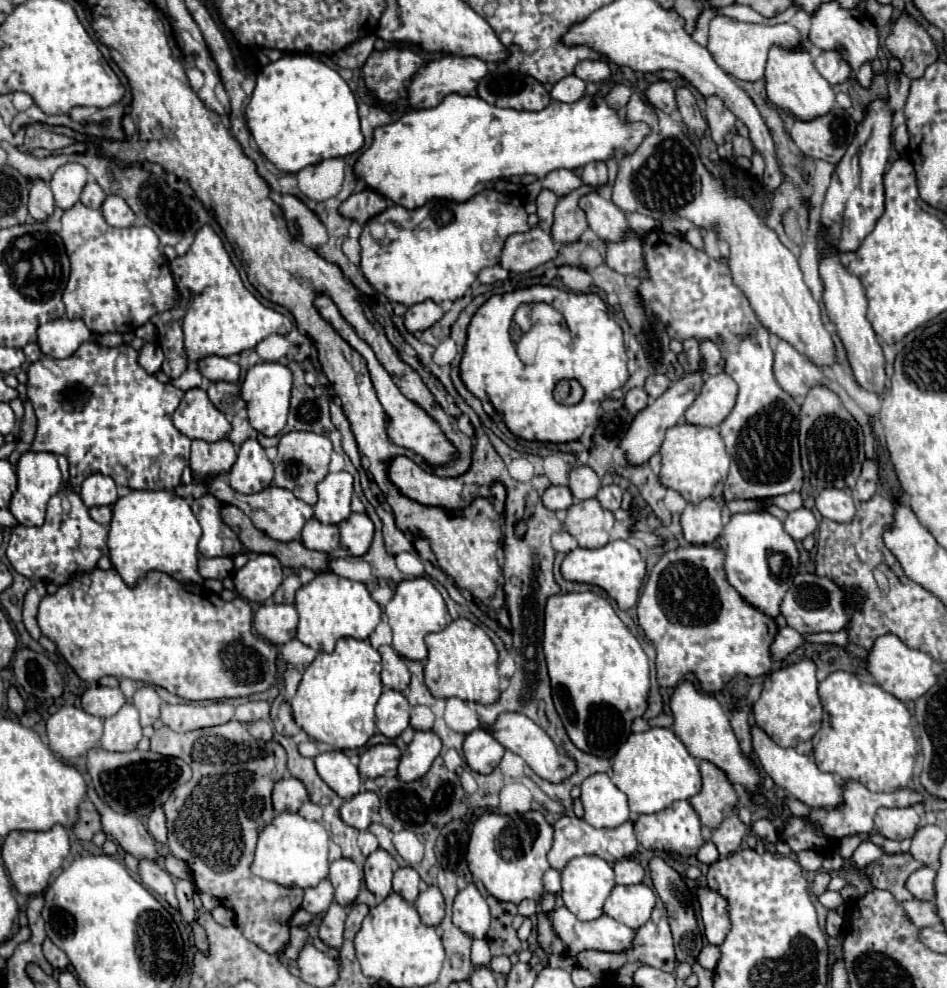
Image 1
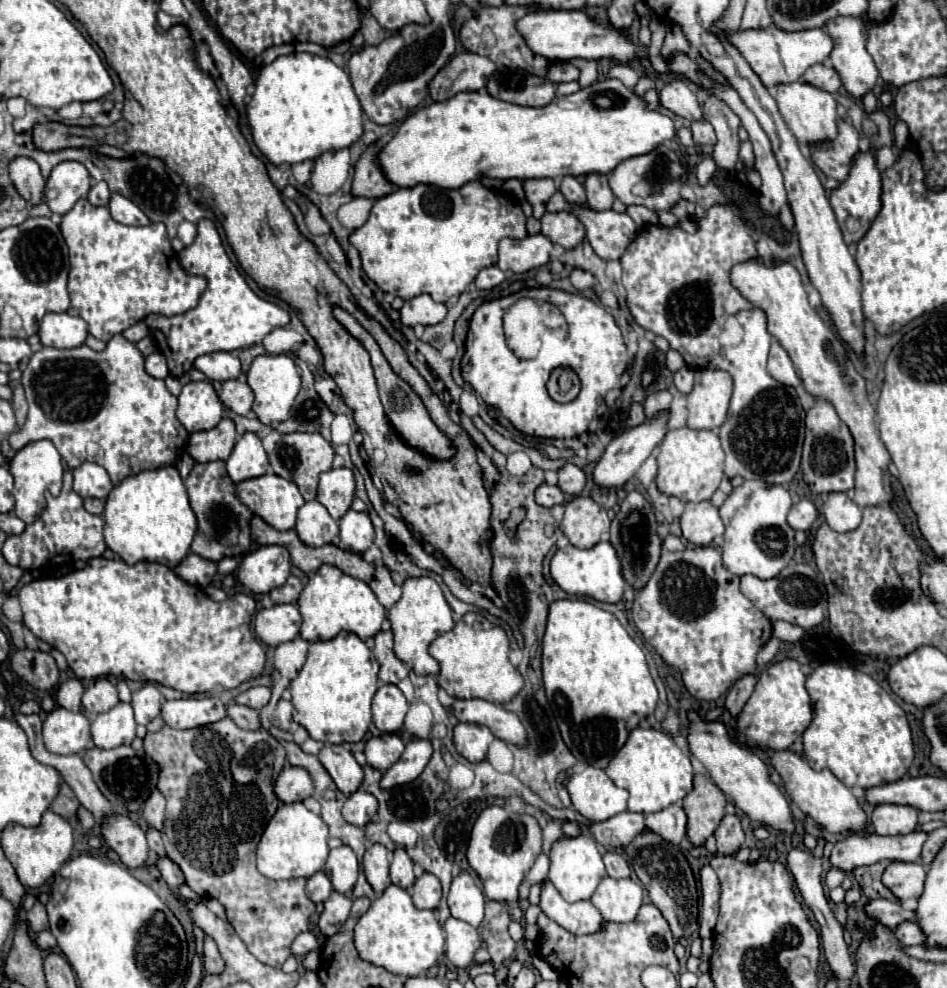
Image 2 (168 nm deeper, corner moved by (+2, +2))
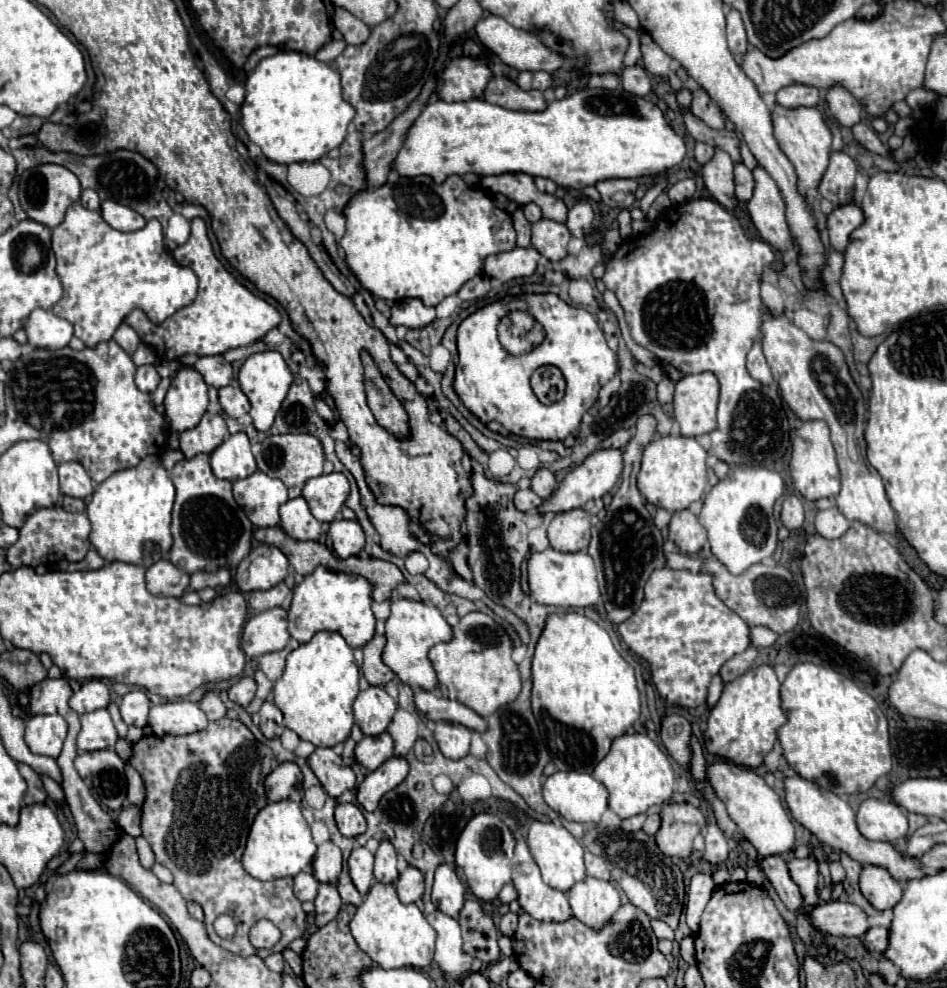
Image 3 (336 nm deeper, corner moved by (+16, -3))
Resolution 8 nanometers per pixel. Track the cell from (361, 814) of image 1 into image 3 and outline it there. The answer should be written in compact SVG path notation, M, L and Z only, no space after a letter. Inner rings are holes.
M354 803L336 805L336 823L344 837L358 837L366 831L366 819L362 809Z

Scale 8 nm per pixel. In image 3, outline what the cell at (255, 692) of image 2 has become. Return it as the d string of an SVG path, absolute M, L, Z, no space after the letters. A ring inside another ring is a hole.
M242 677L236 685L232 685L228 689L228 695L230 695L230 699L234 703L246 707L254 699L254 695L256 695L256 681L252 677Z

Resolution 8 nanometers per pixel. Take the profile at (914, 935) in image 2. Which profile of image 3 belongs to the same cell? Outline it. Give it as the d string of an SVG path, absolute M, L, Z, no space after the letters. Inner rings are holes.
M884 927L868 929L862 937L862 945L872 957L878 957L888 947L888 929L884 929Z

